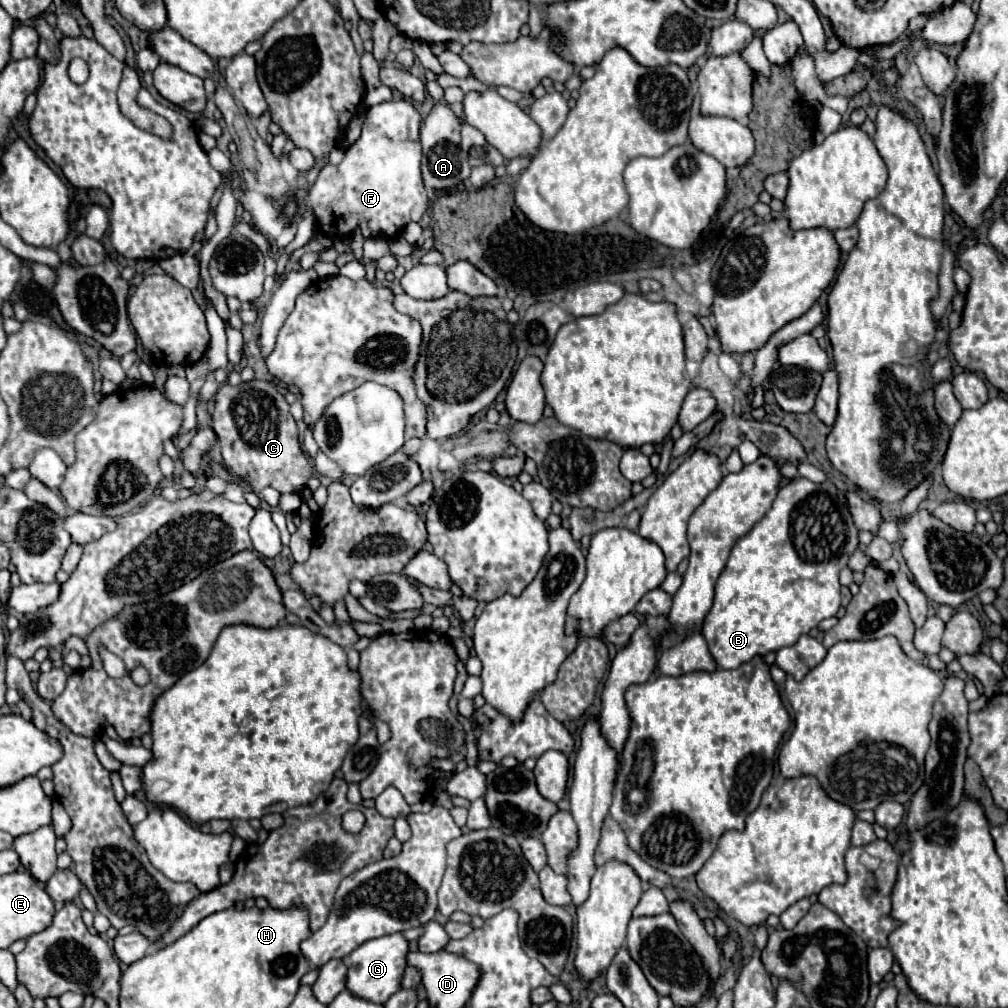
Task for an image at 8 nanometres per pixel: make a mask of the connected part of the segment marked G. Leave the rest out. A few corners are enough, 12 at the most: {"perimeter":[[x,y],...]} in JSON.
{"perimeter":[[403,934],[367,940],[343,958],[347,990],[385,1004],[401,988]]}

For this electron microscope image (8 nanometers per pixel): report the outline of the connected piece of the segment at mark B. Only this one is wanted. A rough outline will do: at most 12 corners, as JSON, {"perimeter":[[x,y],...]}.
{"perimeter":[[795,478],[733,546],[701,634],[731,670],[841,606],[857,544]]}

